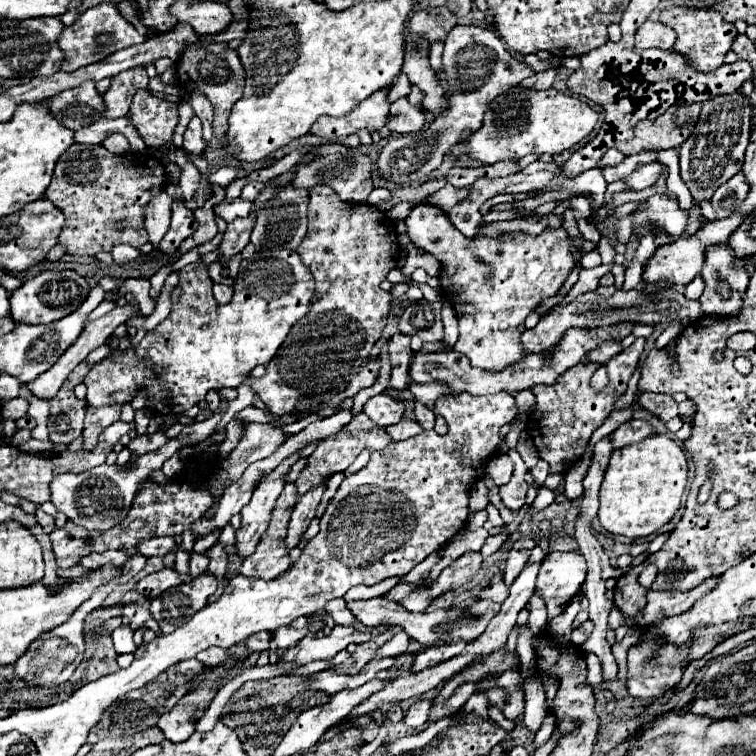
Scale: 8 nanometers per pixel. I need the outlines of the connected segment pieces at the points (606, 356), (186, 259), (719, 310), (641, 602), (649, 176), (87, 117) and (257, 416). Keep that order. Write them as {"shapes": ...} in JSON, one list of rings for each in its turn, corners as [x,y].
{"shapes":[[[[603,343],[601,347],[597,347],[597,349],[593,349],[593,351],[589,351],[587,353],[587,357],[589,357],[589,361],[595,361],[595,363],[605,363],[605,361],[609,361],[613,355],[617,355],[621,351],[621,345],[619,343]]],[[[191,250],[182,255],[177,261],[174,262],[172,271],[180,271],[186,265],[198,262],[200,258],[201,255],[199,255],[199,253]]],[[[717,245],[707,251],[701,277],[705,291],[699,297],[703,313],[715,313],[721,317],[735,317],[743,305],[743,295],[749,285],[749,273],[731,265],[733,253],[727,245]]],[[[641,565],[633,567],[623,577],[617,579],[615,605],[625,617],[635,617],[647,603],[647,589],[637,581],[639,573],[641,573]]],[[[649,163],[649,165],[643,165],[641,169],[635,169],[631,175],[627,175],[625,179],[621,179],[629,189],[635,189],[635,191],[641,191],[645,187],[651,187],[655,185],[659,173],[661,173],[661,163]]],[[[85,81],[75,89],[65,89],[49,101],[49,109],[67,123],[69,129],[79,131],[103,117],[105,101],[97,91],[95,81]]],[[[247,407],[247,409],[239,411],[235,417],[245,419],[247,423],[269,423],[269,421],[275,421],[275,419],[277,419],[267,407],[265,407],[265,409],[259,409],[259,407]]]]}

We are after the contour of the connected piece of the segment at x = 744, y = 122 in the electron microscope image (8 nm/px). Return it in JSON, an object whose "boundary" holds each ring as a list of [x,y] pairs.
{"boundary":[[[741,93],[719,95],[703,105],[693,133],[679,149],[681,177],[691,191],[695,205],[699,205],[703,199],[711,199],[719,185],[723,185],[735,173],[739,173],[743,165],[743,153],[749,145],[749,133],[751,133],[751,107],[749,99],[745,99]]]}

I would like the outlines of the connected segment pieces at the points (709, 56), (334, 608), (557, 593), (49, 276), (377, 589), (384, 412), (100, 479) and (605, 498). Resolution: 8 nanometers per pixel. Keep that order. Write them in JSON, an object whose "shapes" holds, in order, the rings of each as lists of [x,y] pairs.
{"shapes":[[[[669,7],[669,9],[661,11],[659,21],[677,31],[677,43],[673,45],[673,49],[687,55],[699,71],[713,71],[719,65],[723,65],[723,57],[731,49],[731,45],[737,37],[735,25],[723,21],[723,17],[719,17],[719,13],[713,9],[689,11],[687,7]]],[[[343,599],[329,601],[329,603],[325,605],[325,609],[327,609],[327,613],[333,617],[333,621],[335,621],[337,625],[353,625],[353,623],[357,623],[357,619],[349,613],[349,609],[347,609],[347,605],[345,605]]],[[[547,553],[537,575],[537,595],[547,605],[547,619],[553,619],[565,611],[583,581],[585,559],[581,553]]],[[[41,271],[37,277],[25,281],[17,291],[11,293],[11,317],[17,323],[53,323],[73,313],[91,291],[85,277],[75,271]]],[[[391,579],[391,581],[383,581],[383,583],[379,583],[379,585],[373,585],[373,587],[355,587],[355,589],[351,589],[343,599],[349,603],[349,601],[357,601],[357,599],[379,597],[379,595],[385,595],[387,591],[391,591],[397,583],[399,583],[399,579]]],[[[375,395],[371,397],[365,407],[363,407],[363,413],[379,427],[387,427],[387,425],[393,425],[397,423],[405,409],[403,409],[403,403],[395,397],[389,397],[389,395]]],[[[215,415],[203,423],[189,425],[177,439],[169,439],[169,443],[163,445],[159,451],[145,453],[127,465],[103,463],[99,467],[93,467],[89,471],[77,473],[77,475],[75,473],[61,473],[59,477],[55,477],[55,481],[51,481],[51,503],[59,511],[63,511],[69,519],[73,519],[77,525],[83,525],[87,529],[97,529],[97,531],[111,529],[111,527],[119,525],[119,521],[125,519],[139,483],[145,481],[153,469],[161,469],[163,461],[169,459],[171,455],[175,455],[181,449],[181,445],[205,441],[215,431],[215,425],[219,423],[219,419],[221,419],[221,415]]],[[[649,435],[641,443],[615,449],[601,485],[599,523],[613,535],[645,537],[659,531],[679,509],[687,483],[683,449],[667,435]]]]}

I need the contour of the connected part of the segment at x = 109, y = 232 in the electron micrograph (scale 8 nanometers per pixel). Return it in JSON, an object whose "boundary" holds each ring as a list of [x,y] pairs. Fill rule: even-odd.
{"boundary":[[[75,143],[67,149],[53,173],[53,181],[45,191],[45,197],[53,201],[65,213],[65,227],[57,237],[57,243],[65,247],[69,255],[97,255],[101,251],[111,251],[115,245],[129,243],[133,247],[141,247],[149,241],[147,229],[143,225],[143,211],[147,203],[163,191],[163,167],[155,157],[141,155],[141,153],[127,153],[127,155],[113,155],[103,145],[81,145]],[[117,223],[125,223],[127,227],[117,229]]]}

